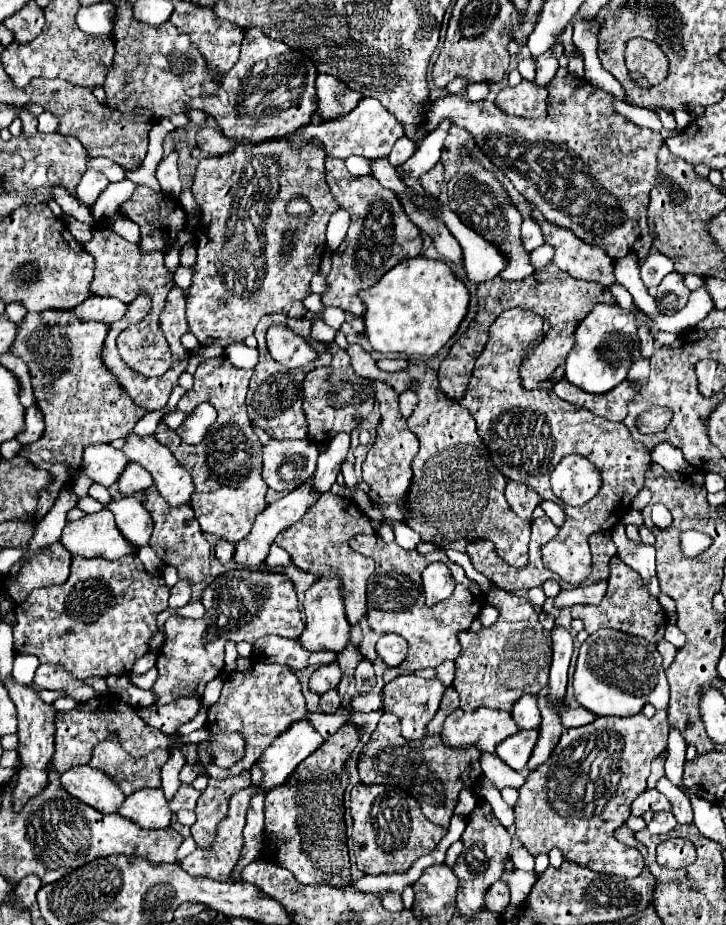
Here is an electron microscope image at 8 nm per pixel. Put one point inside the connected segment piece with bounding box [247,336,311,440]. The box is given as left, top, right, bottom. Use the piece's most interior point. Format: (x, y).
(277, 410)

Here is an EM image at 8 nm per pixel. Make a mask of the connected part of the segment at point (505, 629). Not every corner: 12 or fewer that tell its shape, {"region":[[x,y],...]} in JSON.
{"region":[[495,584],[491,628],[458,634],[461,710],[547,686],[551,632]]}

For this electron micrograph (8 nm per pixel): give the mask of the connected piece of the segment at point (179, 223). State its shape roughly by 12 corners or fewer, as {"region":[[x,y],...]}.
{"region":[[139,186],[121,214],[139,224],[141,248],[167,252],[185,228],[175,198]]}

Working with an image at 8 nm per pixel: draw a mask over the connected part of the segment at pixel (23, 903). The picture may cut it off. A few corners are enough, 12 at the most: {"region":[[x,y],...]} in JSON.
{"region":[[25,876],[15,888],[17,908],[29,908],[41,888],[39,876]]}

